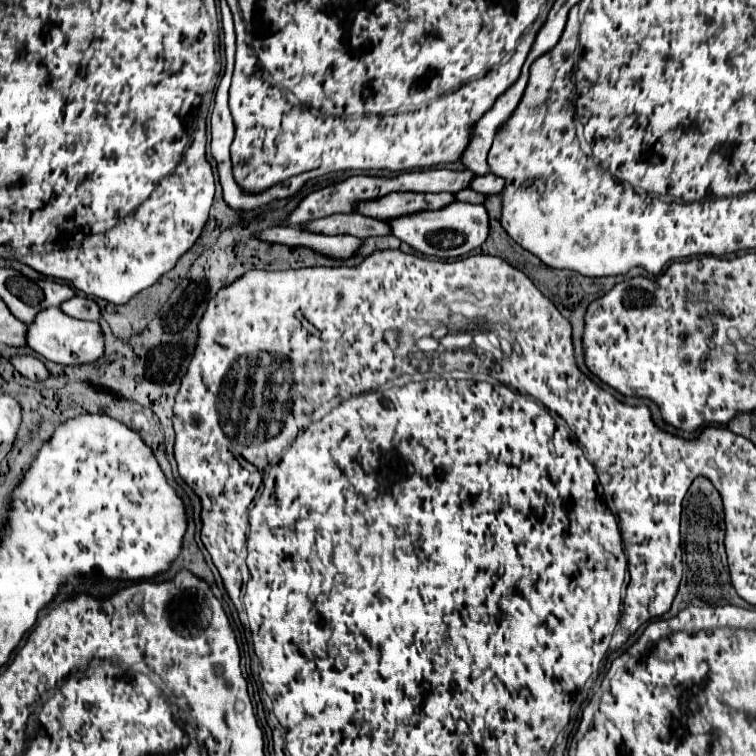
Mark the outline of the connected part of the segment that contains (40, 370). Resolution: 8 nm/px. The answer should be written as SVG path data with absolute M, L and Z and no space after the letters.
M14 355L10 357L10 363L16 367L16 371L24 377L28 377L30 381L44 381L48 377L46 367L40 359L30 357L30 355Z

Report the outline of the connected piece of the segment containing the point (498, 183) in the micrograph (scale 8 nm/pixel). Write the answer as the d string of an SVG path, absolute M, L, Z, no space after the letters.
M492 173L488 175L478 175L470 181L470 189L472 191L478 191L482 195L492 195L492 193L500 193L502 191L502 185L504 181L500 177L494 177Z

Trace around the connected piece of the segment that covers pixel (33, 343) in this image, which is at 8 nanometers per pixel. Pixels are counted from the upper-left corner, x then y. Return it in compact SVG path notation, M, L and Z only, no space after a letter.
M58 307L42 309L34 317L34 321L26 327L28 327L26 345L48 361L62 363L62 365L82 365L82 363L96 361L104 353L100 325L92 323L92 321L78 321L78 319L66 317Z

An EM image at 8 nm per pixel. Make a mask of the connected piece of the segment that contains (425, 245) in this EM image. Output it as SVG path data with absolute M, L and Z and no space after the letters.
M456 201L438 211L418 211L390 219L388 225L394 237L408 243L412 249L420 251L422 255L438 259L456 259L468 255L470 251L480 247L488 237L488 217L484 205L456 203Z

